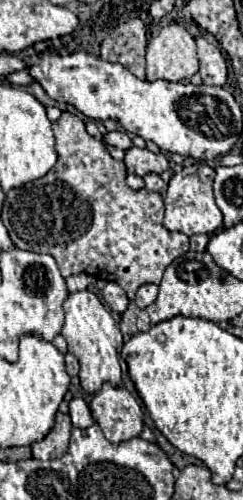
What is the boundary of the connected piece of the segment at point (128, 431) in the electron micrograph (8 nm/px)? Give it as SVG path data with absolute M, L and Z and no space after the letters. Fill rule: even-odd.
M105 383L101 391L93 395L89 409L105 439L113 445L139 437L143 431L143 411L135 397L123 387Z

